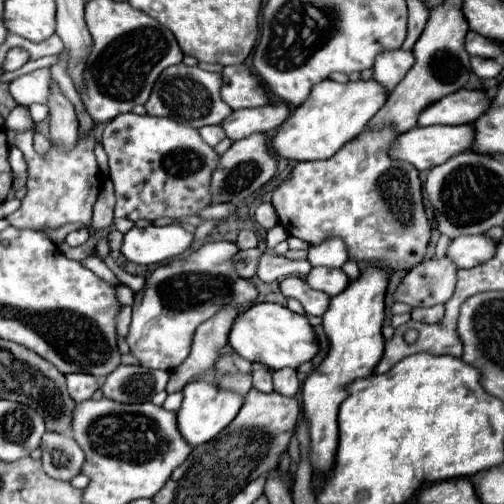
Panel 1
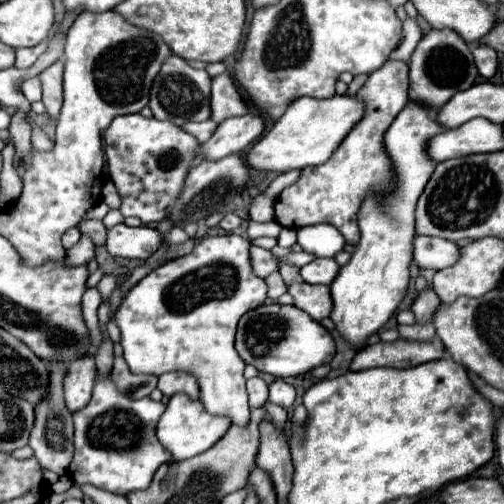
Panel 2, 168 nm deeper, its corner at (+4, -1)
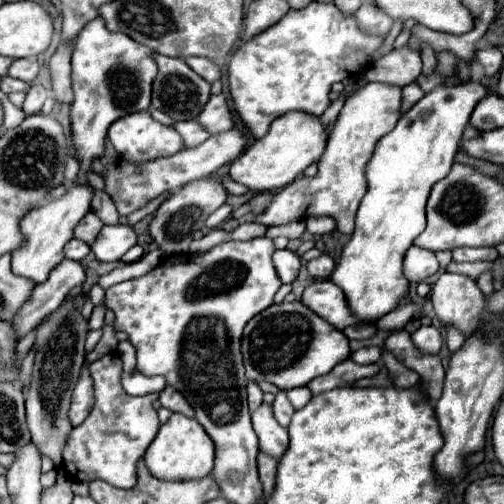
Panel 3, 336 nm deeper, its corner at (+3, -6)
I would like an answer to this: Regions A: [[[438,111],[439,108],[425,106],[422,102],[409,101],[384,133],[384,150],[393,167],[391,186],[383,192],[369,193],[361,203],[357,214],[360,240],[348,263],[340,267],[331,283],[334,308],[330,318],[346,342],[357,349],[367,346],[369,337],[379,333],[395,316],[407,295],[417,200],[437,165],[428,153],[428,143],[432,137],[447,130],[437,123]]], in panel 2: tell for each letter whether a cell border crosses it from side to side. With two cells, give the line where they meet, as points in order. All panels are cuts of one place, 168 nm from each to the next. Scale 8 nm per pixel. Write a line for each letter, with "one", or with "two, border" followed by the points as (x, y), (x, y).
A: one

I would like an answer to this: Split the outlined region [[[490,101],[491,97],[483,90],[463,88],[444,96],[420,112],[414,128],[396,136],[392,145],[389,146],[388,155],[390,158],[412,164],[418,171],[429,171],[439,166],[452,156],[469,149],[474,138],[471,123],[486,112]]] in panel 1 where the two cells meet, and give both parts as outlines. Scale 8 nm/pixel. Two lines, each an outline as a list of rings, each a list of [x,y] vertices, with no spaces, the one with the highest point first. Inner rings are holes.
[[[460,89],[434,102],[417,118],[417,125],[427,127],[432,125],[459,126],[471,124],[486,112],[491,97],[483,90]]]
[[[471,124],[459,126],[432,125],[427,127],[416,125],[408,132],[396,136],[392,145],[389,146],[388,155],[390,155],[390,158],[412,164],[418,171],[429,171],[431,168],[448,161],[452,156],[467,151],[469,146],[472,145],[473,138],[474,133]]]

